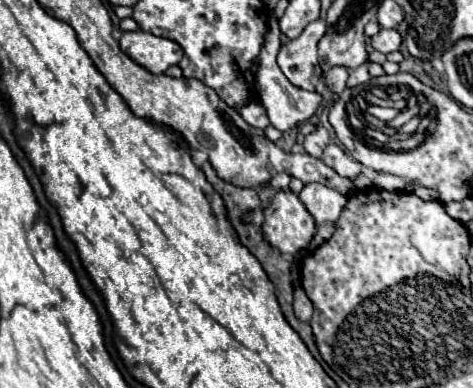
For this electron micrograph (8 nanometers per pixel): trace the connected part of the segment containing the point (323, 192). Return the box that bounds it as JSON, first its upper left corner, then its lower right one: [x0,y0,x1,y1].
[295,183,347,261]

